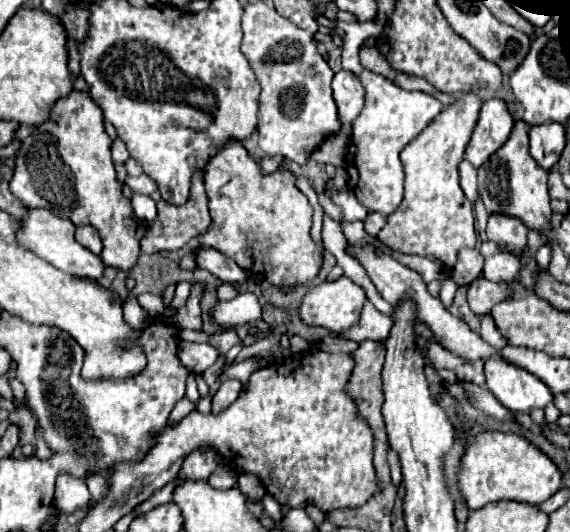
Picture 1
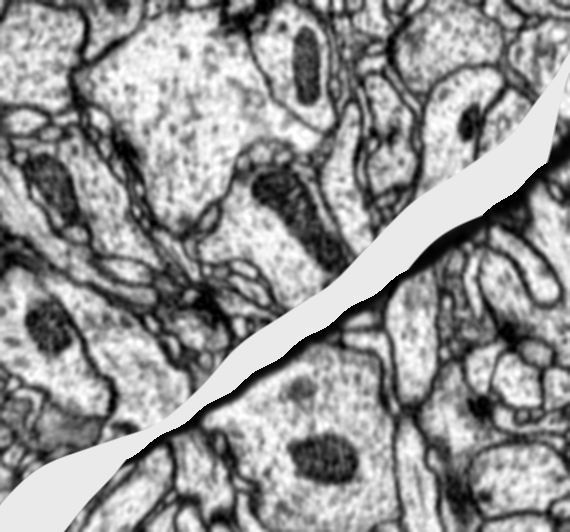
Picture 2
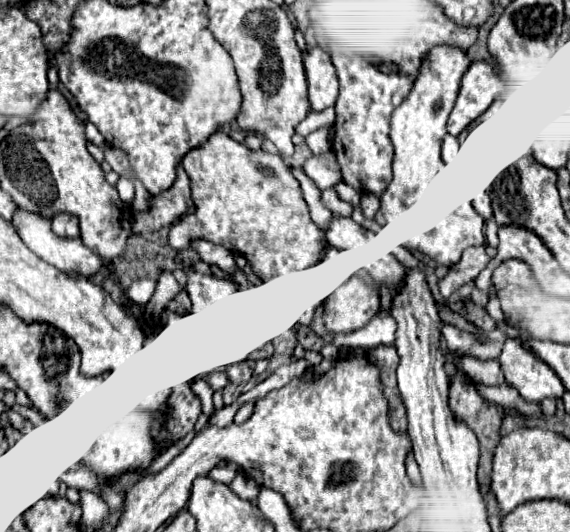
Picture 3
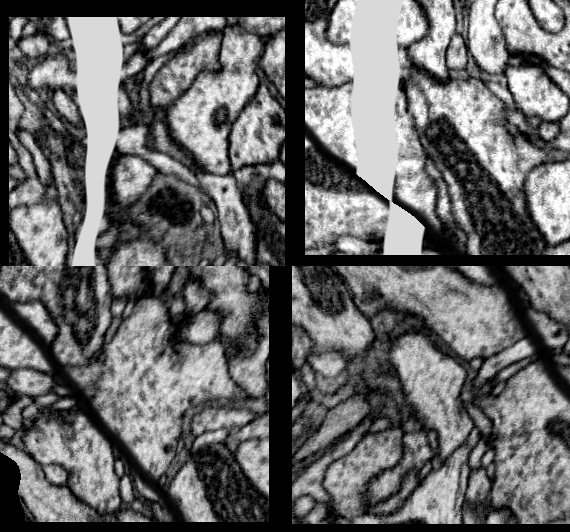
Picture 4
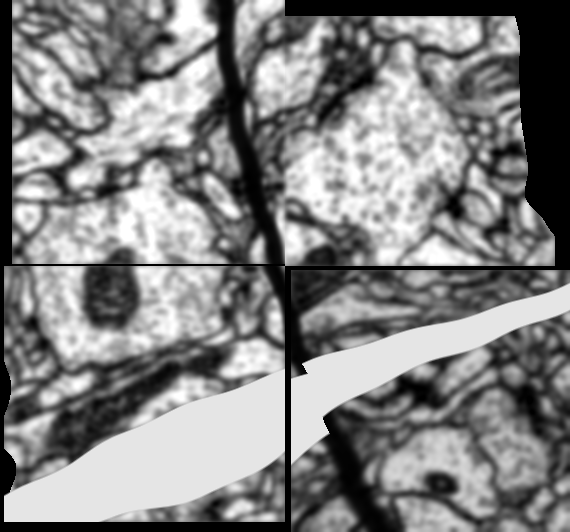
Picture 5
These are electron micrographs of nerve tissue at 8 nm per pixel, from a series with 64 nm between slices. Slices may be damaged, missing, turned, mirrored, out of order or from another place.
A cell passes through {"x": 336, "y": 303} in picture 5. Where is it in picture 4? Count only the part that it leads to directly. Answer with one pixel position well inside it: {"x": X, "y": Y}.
{"x": 41, "y": 229}

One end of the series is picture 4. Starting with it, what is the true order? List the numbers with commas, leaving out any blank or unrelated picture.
4, 5, 2, 3, 1

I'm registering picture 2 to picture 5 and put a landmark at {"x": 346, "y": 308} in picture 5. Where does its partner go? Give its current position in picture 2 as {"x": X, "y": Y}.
{"x": 343, "y": 183}

